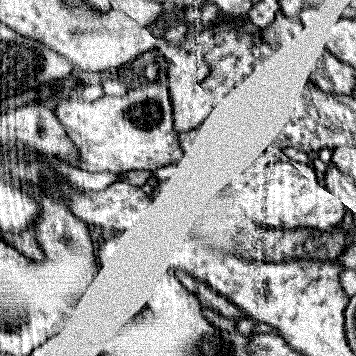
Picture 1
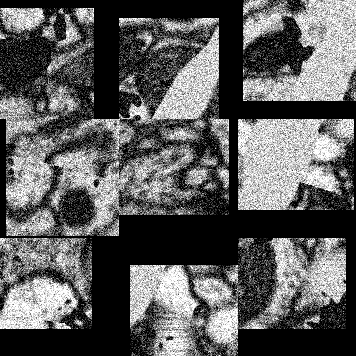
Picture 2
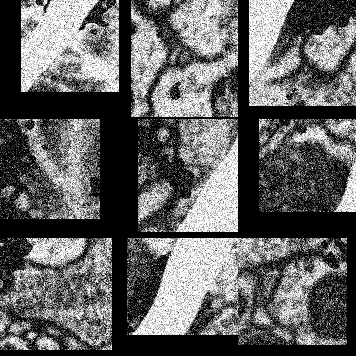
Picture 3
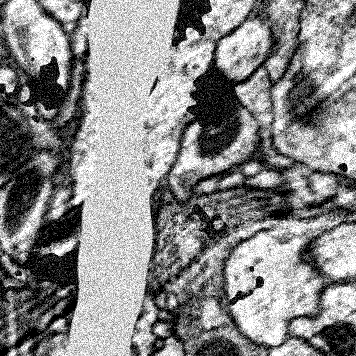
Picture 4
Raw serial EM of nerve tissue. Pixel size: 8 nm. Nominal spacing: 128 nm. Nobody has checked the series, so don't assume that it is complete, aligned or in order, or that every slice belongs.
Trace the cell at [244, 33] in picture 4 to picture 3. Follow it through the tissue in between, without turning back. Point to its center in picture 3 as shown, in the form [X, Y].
[322, 51]

